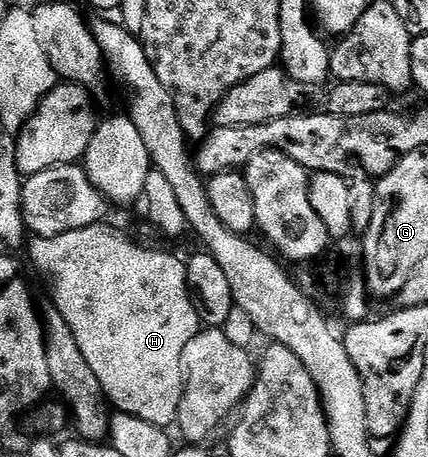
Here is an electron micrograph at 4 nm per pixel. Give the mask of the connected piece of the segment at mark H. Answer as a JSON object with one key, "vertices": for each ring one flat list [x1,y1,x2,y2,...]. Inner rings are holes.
{"vertices":[[109,223,54,237,33,237,28,249,34,267,49,276,53,284,52,304,63,315,67,327,71,327,75,343,79,343,79,351,83,351,83,359,87,359,91,371,95,371,95,379,99,379,108,404,152,425,172,426,185,399,183,347,199,332,197,312,189,297,186,262,173,253,148,249,132,241]]}

